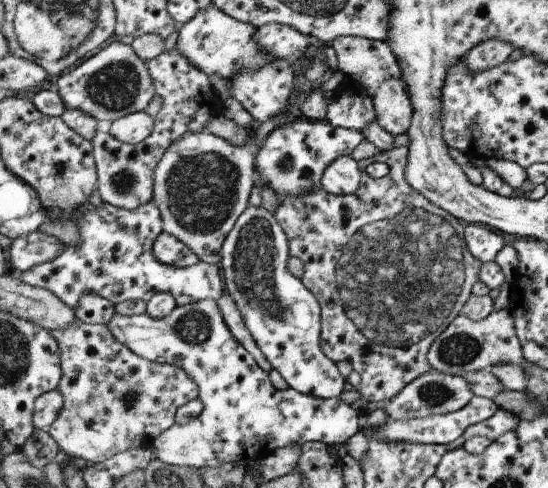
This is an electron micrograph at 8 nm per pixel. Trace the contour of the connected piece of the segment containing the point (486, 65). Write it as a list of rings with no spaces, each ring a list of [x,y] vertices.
[[[493,39],[487,43],[481,43],[468,52],[463,64],[468,66],[471,73],[482,73],[491,70],[513,54],[514,46],[499,39]]]

